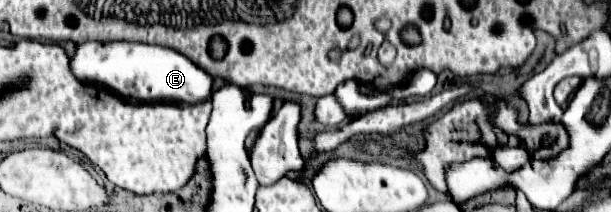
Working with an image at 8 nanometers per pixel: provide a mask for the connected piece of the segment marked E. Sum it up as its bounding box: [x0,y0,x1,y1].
[70,41,212,103]

